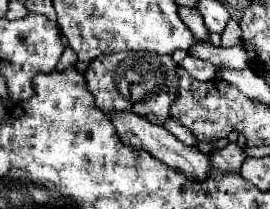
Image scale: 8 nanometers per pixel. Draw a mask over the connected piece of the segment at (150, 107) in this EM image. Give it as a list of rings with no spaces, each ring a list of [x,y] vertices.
[[[118,52],[108,56],[98,56],[98,60],[90,62],[86,80],[88,90],[94,94],[98,108],[102,108],[104,114],[110,114],[114,110],[132,110],[144,118],[148,118],[152,124],[162,124],[168,120],[168,108],[176,94],[176,74],[174,74],[176,62],[172,56],[158,56],[158,54],[146,54],[146,52]]]

